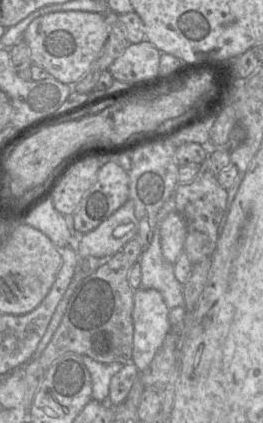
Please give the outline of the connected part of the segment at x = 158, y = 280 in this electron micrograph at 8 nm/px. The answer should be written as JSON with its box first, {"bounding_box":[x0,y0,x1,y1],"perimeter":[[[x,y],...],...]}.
{"bounding_box":[138,193,184,310],"perimeter":[[[173,193],[160,209],[152,240],[138,260],[141,267],[140,288],[157,290],[169,310],[174,307],[184,307],[183,284],[176,279],[173,264],[166,261],[162,255],[159,235],[160,224],[174,211],[176,202]]]}

